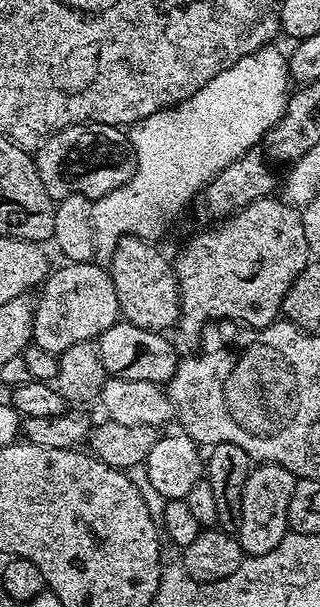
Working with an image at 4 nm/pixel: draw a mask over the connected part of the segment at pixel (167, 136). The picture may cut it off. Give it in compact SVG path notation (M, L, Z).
M271 49L254 50L249 56L237 60L213 76L213 80L206 82L178 106L158 110L153 116L143 118L130 127L129 149L133 155L135 171L123 186L111 189L104 198L94 199L91 208L91 229L98 257L110 259L117 240L127 234L147 238L151 233L151 222L163 222L170 227L174 218L182 212L183 205L195 193L198 195L215 175L237 161L247 150L260 145L266 133L282 120L289 97L289 62L281 51Z

